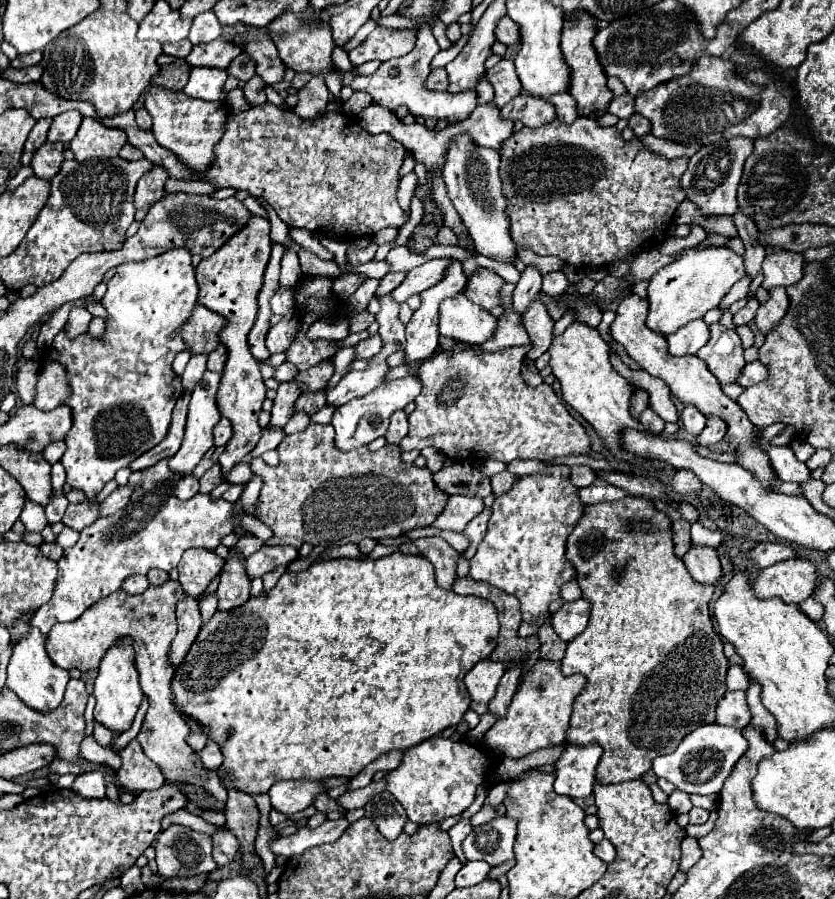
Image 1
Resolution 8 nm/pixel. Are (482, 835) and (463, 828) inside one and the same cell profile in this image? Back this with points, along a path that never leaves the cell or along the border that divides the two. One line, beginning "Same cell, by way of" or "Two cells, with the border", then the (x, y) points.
Two cells, with the border (467, 861), (467, 858), (464, 856), (464, 850), (462, 850), (462, 842), (464, 842), (464, 838), (472, 832), (474, 827)

